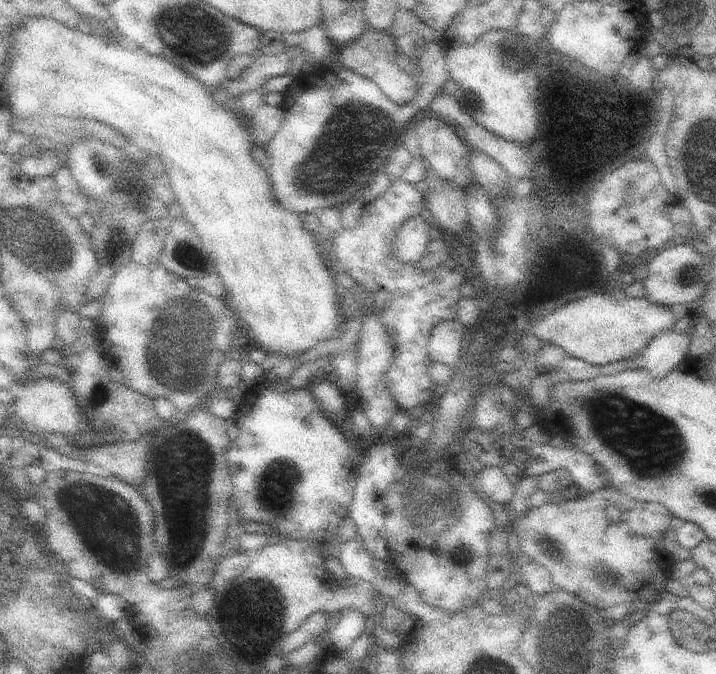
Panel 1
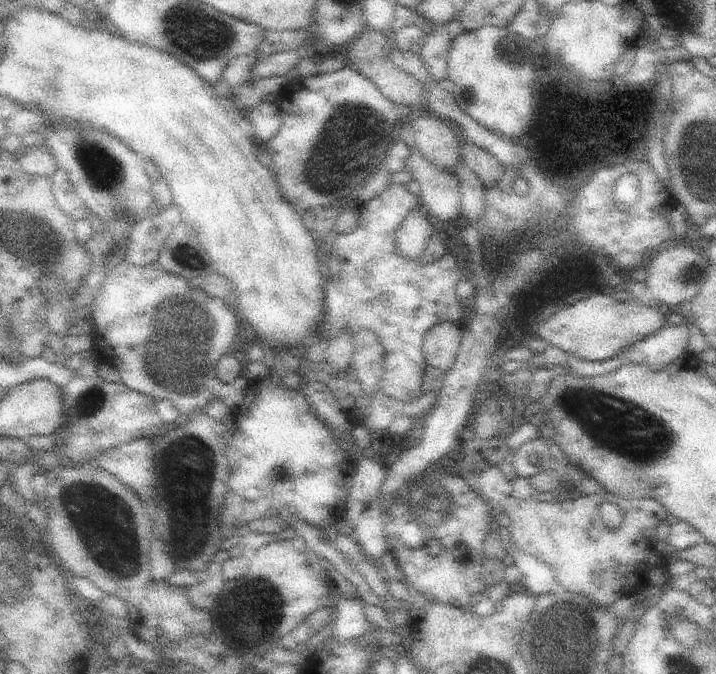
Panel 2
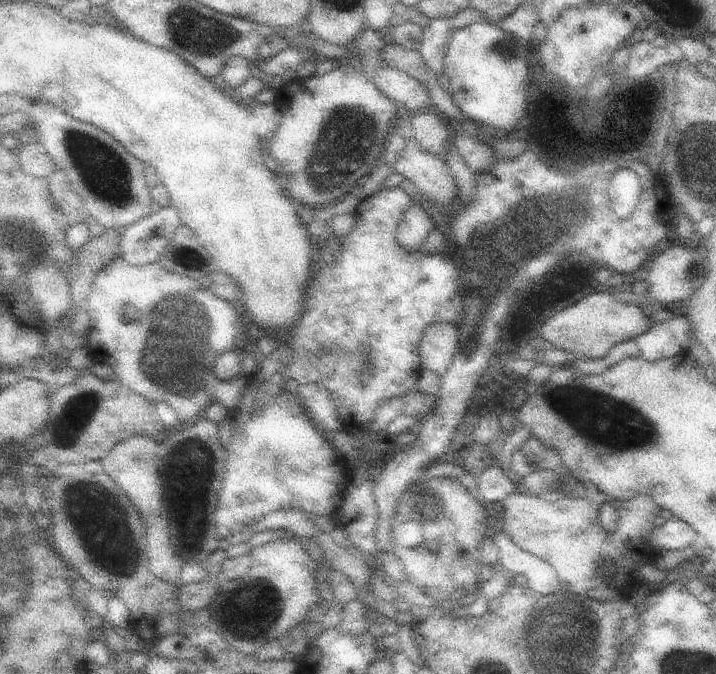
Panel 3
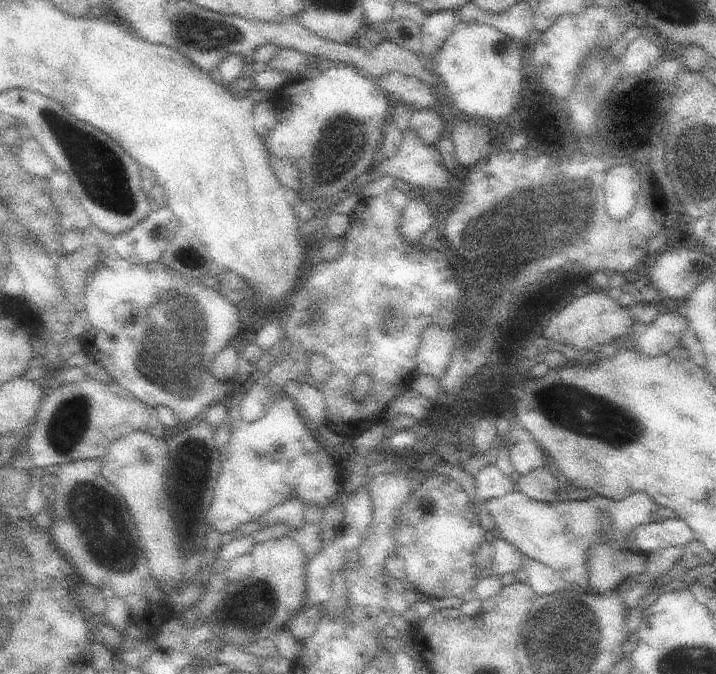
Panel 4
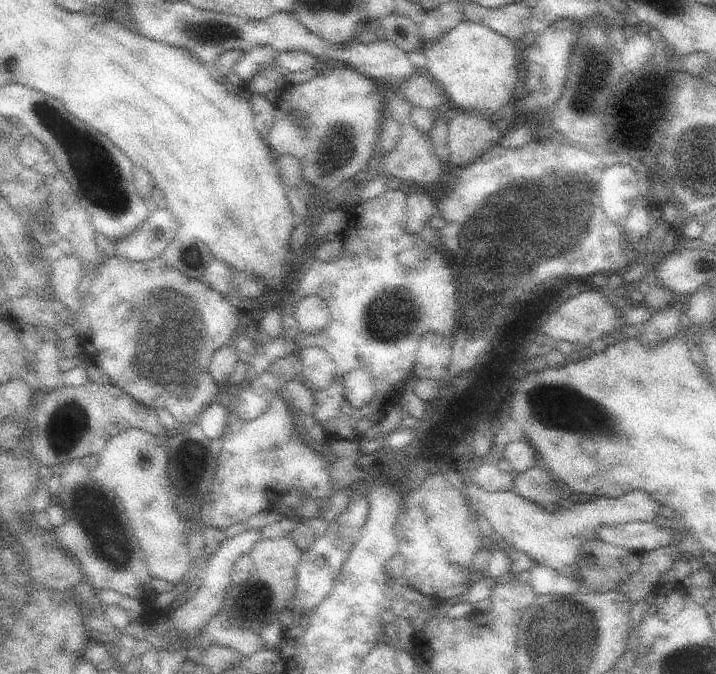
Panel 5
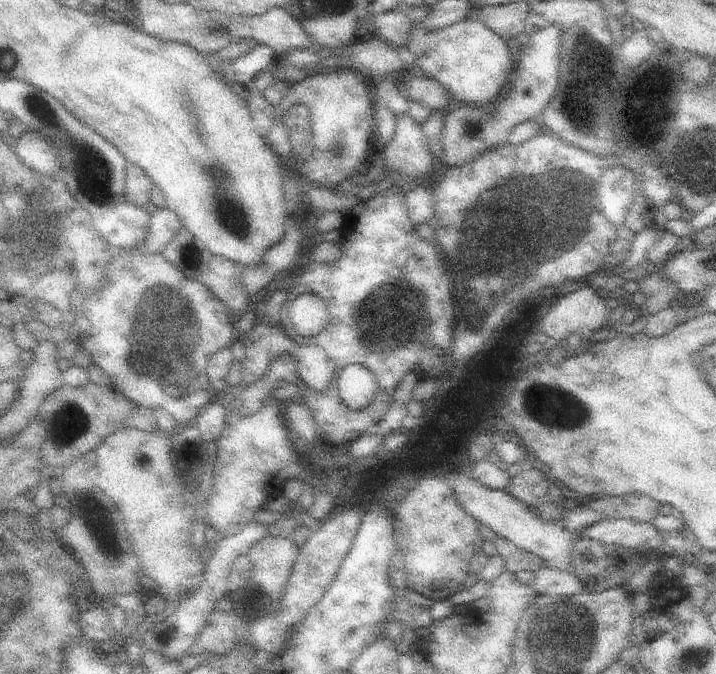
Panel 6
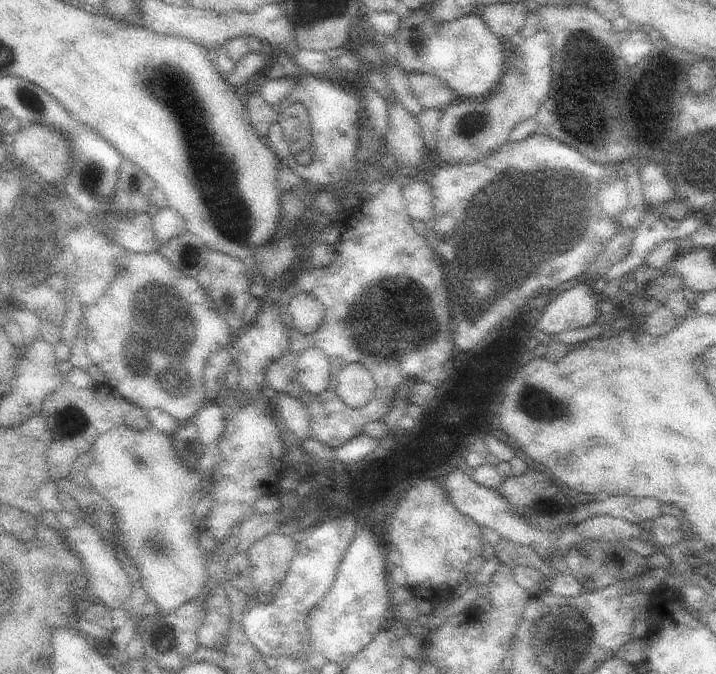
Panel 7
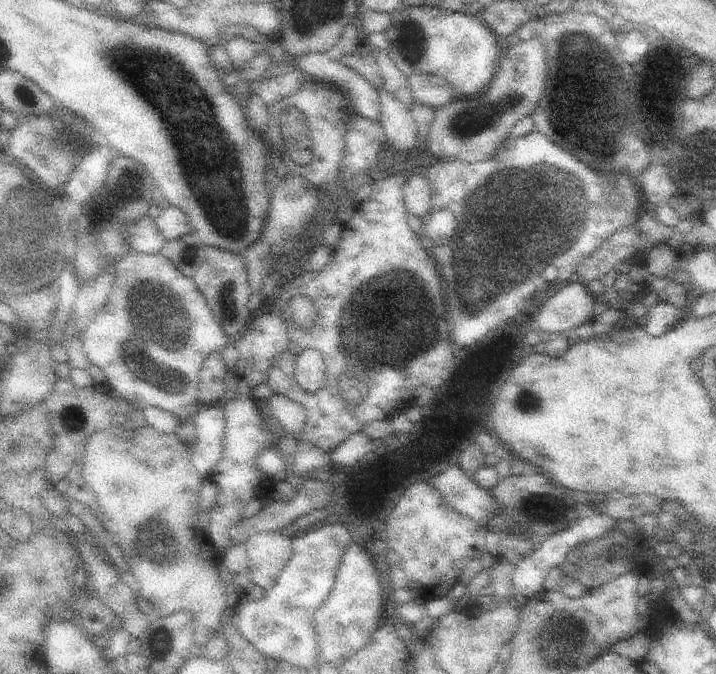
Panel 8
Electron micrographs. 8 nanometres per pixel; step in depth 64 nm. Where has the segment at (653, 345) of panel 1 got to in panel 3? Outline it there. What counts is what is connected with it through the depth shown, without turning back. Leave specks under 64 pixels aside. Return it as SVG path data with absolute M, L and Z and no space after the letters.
M673 314L669 320L655 322L635 342L639 344L641 358L655 362L677 356L689 346L689 340L693 340L691 324L681 314Z

